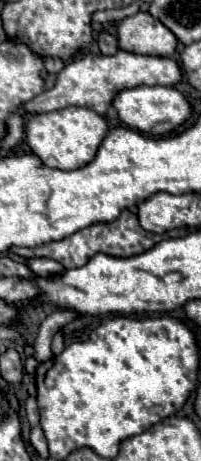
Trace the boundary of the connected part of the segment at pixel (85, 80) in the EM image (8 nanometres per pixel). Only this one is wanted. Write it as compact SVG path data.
M119 50L113 56L85 52L83 56L79 56L73 62L69 62L57 74L57 82L53 84L53 88L41 92L33 100L21 104L17 112L19 114L37 114L37 112L61 110L65 106L85 106L85 108L91 108L97 114L105 116L105 112L109 110L113 98L121 90L135 88L135 86L157 86L157 84L173 86L179 80L181 80L181 70L179 70L177 62L171 60L171 58L139 56L139 54L131 54L131 52L125 52L125 50Z

